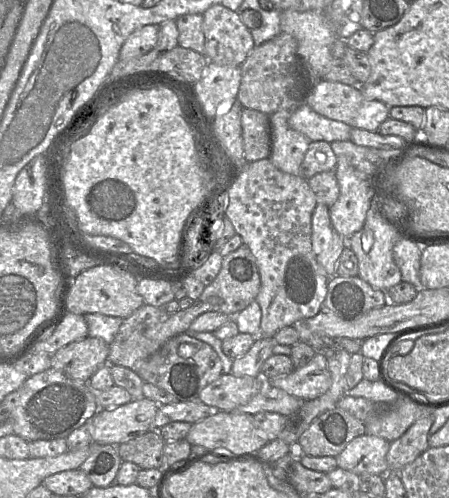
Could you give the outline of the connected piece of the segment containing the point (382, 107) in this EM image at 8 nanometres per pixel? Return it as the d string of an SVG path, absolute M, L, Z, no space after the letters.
M324 79L310 88L305 95L305 103L326 118L344 122L352 128L368 131L377 131L379 126L389 118L390 107L381 101L366 99L360 86L351 86Z

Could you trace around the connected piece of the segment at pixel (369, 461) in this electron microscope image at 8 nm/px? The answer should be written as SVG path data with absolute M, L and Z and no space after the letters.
M365 433L355 437L336 457L337 466L358 474L385 476L389 472L389 441Z

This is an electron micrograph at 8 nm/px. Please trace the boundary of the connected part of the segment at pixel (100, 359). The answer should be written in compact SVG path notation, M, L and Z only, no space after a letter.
M87 336L71 342L52 355L52 368L72 379L89 381L102 365L108 363L109 345Z

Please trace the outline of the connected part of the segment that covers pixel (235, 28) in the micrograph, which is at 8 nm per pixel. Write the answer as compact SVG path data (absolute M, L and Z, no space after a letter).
M215 4L203 13L206 38L205 57L209 62L241 66L255 47L251 30L245 26L239 11Z

